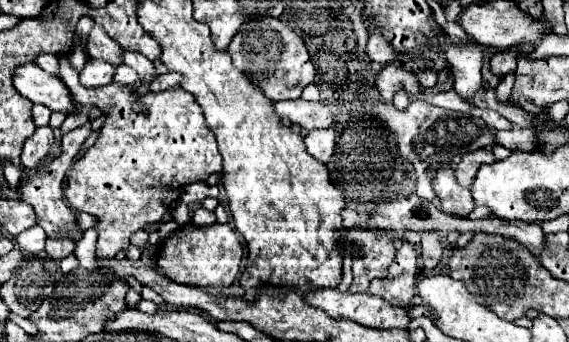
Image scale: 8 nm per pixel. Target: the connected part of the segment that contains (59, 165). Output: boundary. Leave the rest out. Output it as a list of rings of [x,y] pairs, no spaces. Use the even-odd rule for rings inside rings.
[[[86,122],[82,128],[76,128],[74,132],[68,132],[68,134],[62,138],[62,154],[60,154],[58,158],[54,158],[46,168],[40,168],[40,170],[36,170],[36,172],[32,172],[32,174],[26,174],[26,176],[20,180],[20,184],[18,184],[20,198],[34,208],[36,224],[42,226],[48,236],[54,236],[54,234],[58,232],[58,228],[70,228],[74,242],[82,236],[82,232],[76,228],[76,214],[72,214],[70,206],[68,206],[66,200],[64,200],[64,178],[66,178],[66,172],[68,172],[72,160],[74,160],[76,154],[80,152],[82,142],[84,142],[88,136],[90,136],[90,122]]]

